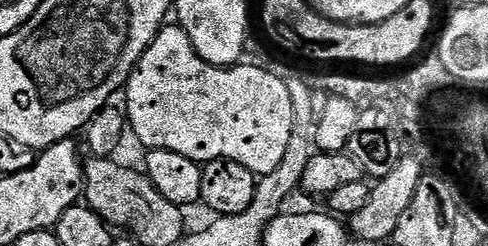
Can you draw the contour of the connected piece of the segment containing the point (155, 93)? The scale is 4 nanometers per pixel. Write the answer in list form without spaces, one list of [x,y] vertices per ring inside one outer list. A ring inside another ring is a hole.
[[[165,26],[160,33],[150,42],[150,46],[142,54],[142,58],[137,62],[136,69],[128,75],[128,82],[123,89],[122,97],[128,103],[126,107],[126,124],[132,132],[145,144],[145,149],[151,150],[174,150],[174,154],[182,154],[186,158],[195,160],[197,164],[203,166],[211,160],[229,160],[230,162],[242,162],[246,170],[256,173],[257,177],[270,174],[282,162],[282,157],[286,155],[286,146],[290,143],[290,130],[294,126],[294,106],[290,106],[290,90],[286,90],[286,79],[283,75],[275,76],[272,72],[267,72],[264,68],[255,68],[249,62],[241,62],[230,68],[219,68],[213,64],[206,63],[201,56],[196,53],[190,38],[179,26]]]

